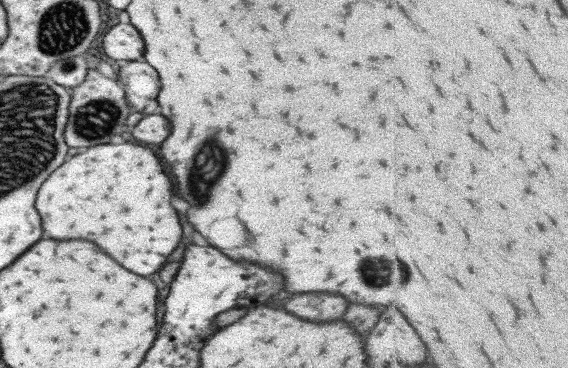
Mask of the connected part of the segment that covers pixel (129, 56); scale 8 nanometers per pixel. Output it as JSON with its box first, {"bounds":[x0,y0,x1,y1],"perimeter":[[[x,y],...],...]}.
{"bounds":[102,23,142,63],"perimeter":[[[116,23],[102,37],[102,51],[117,63],[142,57],[142,39],[129,23]]]}

